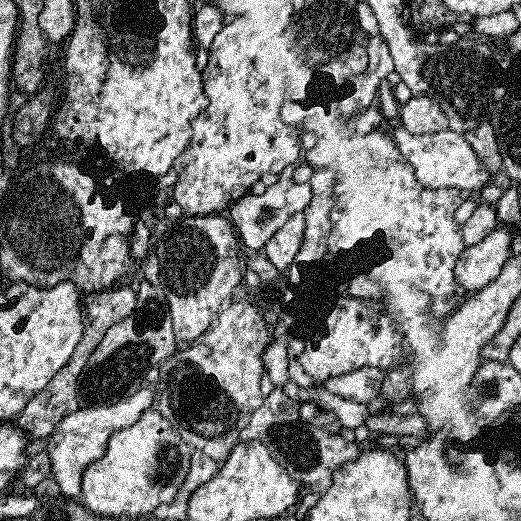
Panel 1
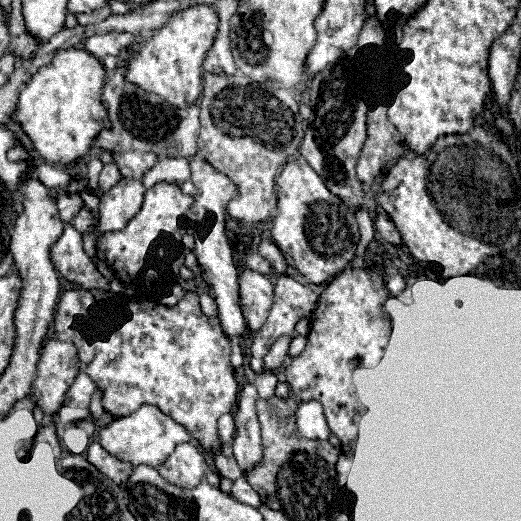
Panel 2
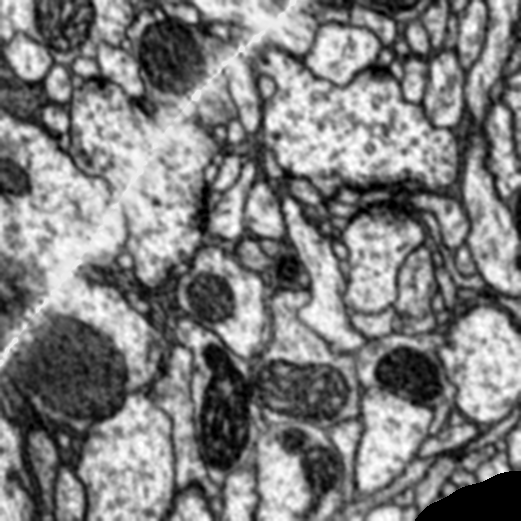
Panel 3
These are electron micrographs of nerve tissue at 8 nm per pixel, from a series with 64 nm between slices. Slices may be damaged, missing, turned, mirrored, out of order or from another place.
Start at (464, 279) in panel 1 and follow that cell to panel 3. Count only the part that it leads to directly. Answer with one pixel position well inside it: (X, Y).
(444, 104)

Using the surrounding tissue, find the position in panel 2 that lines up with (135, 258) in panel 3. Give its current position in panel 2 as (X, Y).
(389, 283)

